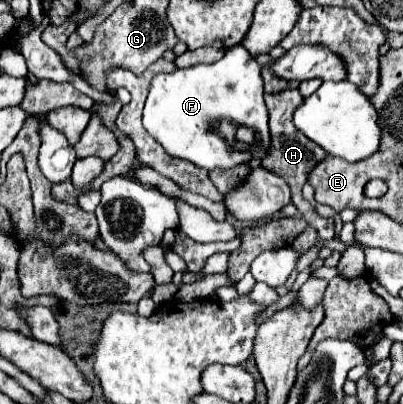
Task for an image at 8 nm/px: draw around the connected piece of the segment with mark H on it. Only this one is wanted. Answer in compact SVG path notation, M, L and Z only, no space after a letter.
M287 89L287 91L281 91L281 93L273 93L273 95L267 93L265 95L265 103L267 103L267 109L269 109L271 147L269 147L269 151L267 151L267 155L265 155L265 159L261 163L263 163L263 167L267 167L269 171L275 171L277 175L281 175L289 183L289 187L291 187L291 201L299 209L301 217L309 225L313 225L317 229L319 239L329 241L329 239L333 239L333 219L323 219L315 211L315 207L301 193L303 185L309 179L309 171L313 167L317 167L317 163L321 163L321 159L327 157L327 153L317 143L313 143L311 139L307 139L305 135L301 135L301 131L297 131L297 127L293 125L293 111L303 103L303 97L301 97L301 93L297 89Z

